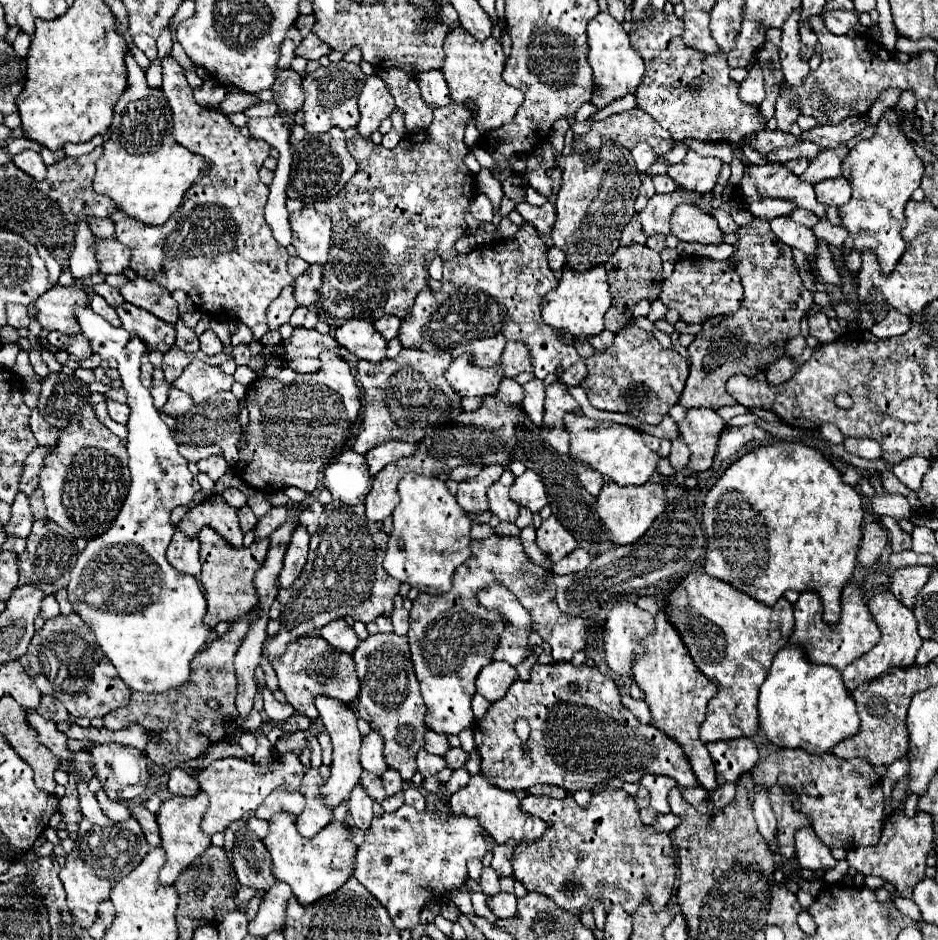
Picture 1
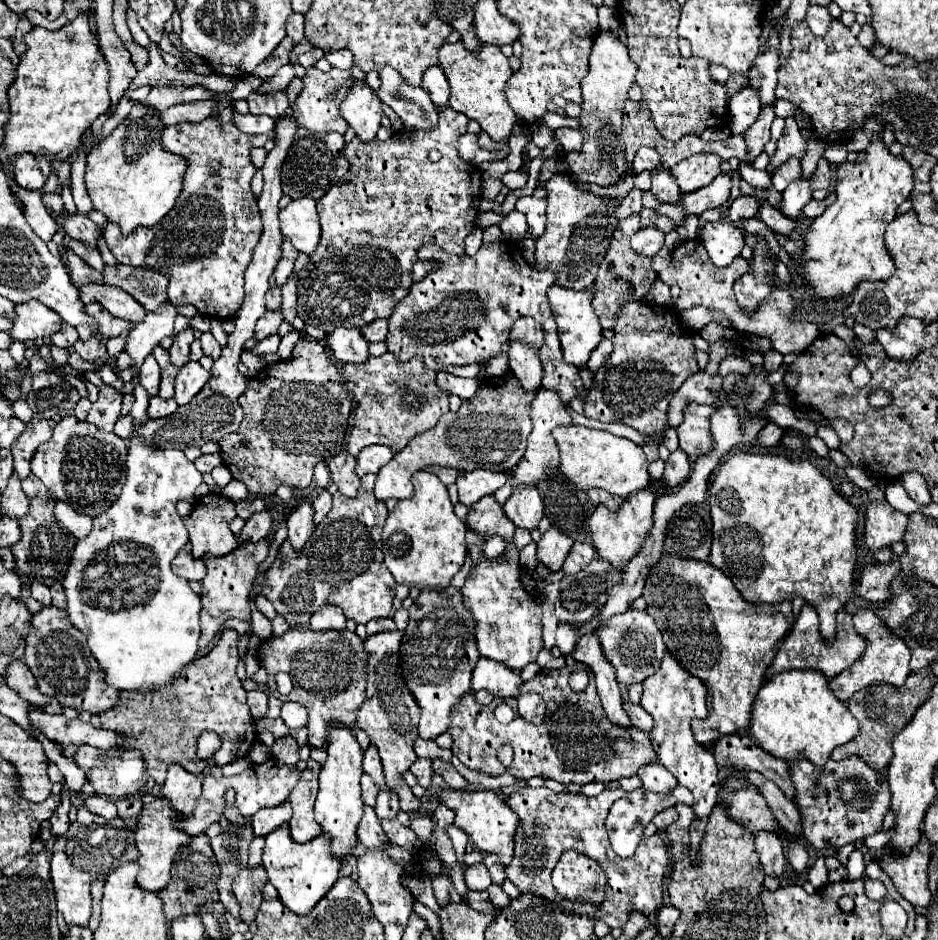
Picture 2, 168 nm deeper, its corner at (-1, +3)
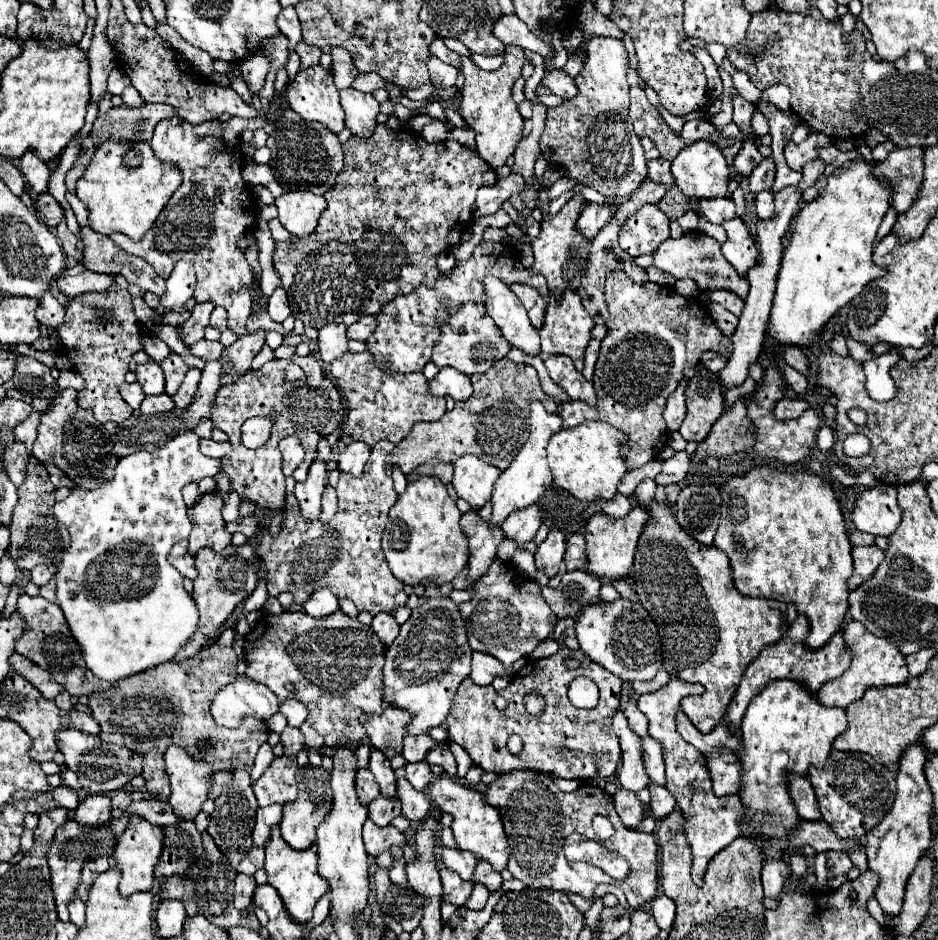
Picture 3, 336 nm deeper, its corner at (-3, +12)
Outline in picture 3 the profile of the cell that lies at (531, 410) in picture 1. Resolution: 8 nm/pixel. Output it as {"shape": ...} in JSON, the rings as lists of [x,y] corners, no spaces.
{"shape":[[[485,276],[483,280],[487,294],[487,312],[509,340],[513,348],[519,348],[527,354],[541,354],[539,336],[533,324],[527,318],[527,312],[511,288],[495,276]]]}

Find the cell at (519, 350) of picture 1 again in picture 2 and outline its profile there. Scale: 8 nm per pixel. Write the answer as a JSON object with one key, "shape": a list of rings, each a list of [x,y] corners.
{"shape":[[[521,317],[513,325],[513,329],[509,333],[509,341],[523,341],[525,345],[529,345],[537,351],[543,345],[543,327],[539,323],[535,323],[531,317]]]}

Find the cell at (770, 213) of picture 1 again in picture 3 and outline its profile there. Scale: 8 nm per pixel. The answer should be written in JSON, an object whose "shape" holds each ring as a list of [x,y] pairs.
{"shape":[[[731,198],[717,200],[697,200],[697,216],[705,218],[711,224],[723,224],[735,216],[735,204]]]}

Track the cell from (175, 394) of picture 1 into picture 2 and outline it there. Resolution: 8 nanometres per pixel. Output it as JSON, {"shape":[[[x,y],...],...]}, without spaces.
{"shape":[[[151,397],[151,403],[149,403],[149,413],[151,413],[151,419],[159,419],[159,417],[167,417],[171,415],[179,405],[173,401],[173,399],[161,399],[161,397]]]}

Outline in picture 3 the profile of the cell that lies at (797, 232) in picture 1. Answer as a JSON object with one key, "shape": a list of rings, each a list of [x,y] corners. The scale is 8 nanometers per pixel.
{"shape":[[[763,190],[755,196],[755,212],[759,218],[773,216],[773,194],[769,190]]]}

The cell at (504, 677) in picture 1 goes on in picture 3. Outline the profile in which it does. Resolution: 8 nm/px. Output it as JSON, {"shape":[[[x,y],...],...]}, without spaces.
{"shape":[[[473,652],[473,664],[471,664],[471,674],[469,678],[475,684],[491,684],[497,676],[509,676],[507,668],[493,656],[483,654],[483,652]]]}

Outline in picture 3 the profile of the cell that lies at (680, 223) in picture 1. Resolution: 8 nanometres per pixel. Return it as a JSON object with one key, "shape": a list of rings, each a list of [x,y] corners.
{"shape":[[[741,218],[727,220],[723,228],[727,230],[727,242],[721,246],[723,256],[739,276],[747,276],[747,270],[757,262],[757,246]]]}

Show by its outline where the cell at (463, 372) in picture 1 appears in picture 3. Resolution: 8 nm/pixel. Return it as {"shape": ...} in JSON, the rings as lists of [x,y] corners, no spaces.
{"shape":[[[441,368],[437,376],[429,382],[429,392],[433,396],[451,396],[453,400],[467,400],[473,392],[471,380],[461,376],[455,368]]]}

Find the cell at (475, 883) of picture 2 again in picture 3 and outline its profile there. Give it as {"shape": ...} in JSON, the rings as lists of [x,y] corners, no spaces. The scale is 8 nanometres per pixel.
{"shape":[[[443,848],[443,864],[457,872],[463,880],[471,880],[473,878],[473,870],[477,866],[477,858],[469,852],[463,852],[463,850],[451,850],[451,848]]]}

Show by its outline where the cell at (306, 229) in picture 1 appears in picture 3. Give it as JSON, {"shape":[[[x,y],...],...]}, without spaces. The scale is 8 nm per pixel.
{"shape":[[[287,192],[275,200],[275,206],[279,208],[281,224],[293,236],[309,236],[321,212],[327,208],[327,202],[323,196],[311,192]]]}

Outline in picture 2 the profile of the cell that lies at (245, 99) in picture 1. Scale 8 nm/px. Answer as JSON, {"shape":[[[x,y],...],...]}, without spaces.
{"shape":[[[215,99],[173,105],[173,107],[169,107],[167,111],[161,113],[161,121],[163,121],[163,125],[175,125],[179,121],[195,121],[195,123],[199,123],[205,117],[209,117],[215,111],[217,105],[219,105],[219,101],[215,101]]]}

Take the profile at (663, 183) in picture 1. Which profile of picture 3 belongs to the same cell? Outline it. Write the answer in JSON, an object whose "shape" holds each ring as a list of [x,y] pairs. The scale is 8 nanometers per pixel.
{"shape":[[[657,158],[657,160],[651,160],[647,162],[647,176],[653,180],[653,182],[661,182],[661,184],[667,184],[667,188],[671,190],[673,188],[673,176],[671,176],[671,162],[667,162],[665,158]]]}

